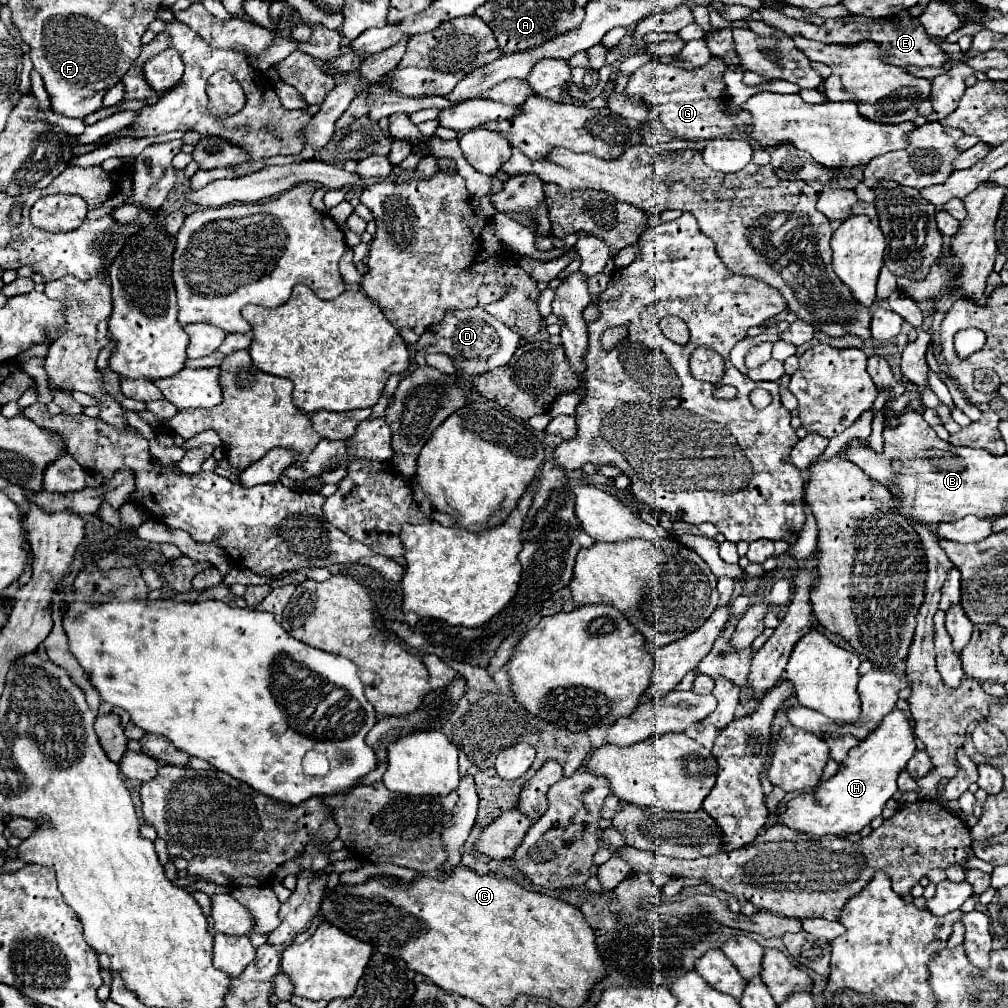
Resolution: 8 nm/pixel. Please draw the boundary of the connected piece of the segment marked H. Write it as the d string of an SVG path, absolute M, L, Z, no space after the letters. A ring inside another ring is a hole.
M893 710L883 718L883 722L873 730L859 746L849 750L847 758L841 762L839 772L827 778L811 794L801 792L789 800L787 810L781 814L779 824L789 826L809 838L821 838L827 834L847 838L849 834L859 834L865 826L879 816L887 800L897 792L897 776L907 766L909 758L915 754L915 736L901 710Z

